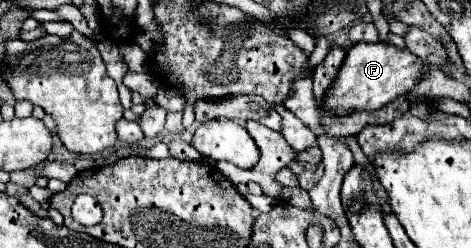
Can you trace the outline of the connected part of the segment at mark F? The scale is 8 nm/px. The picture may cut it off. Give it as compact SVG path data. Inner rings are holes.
M383 42L353 44L347 50L347 56L335 82L331 84L331 88L323 98L323 108L331 116L345 116L355 110L365 110L365 112L379 110L385 104L393 102L395 98L407 94L421 78L423 68L425 64L409 50L401 50L391 44L387 46Z

